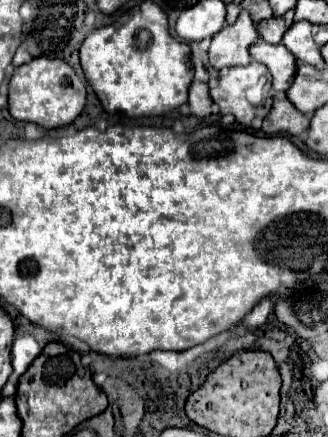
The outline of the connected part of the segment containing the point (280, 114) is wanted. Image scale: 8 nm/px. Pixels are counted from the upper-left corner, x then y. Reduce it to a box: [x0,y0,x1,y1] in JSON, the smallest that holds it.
[262,98,310,136]

